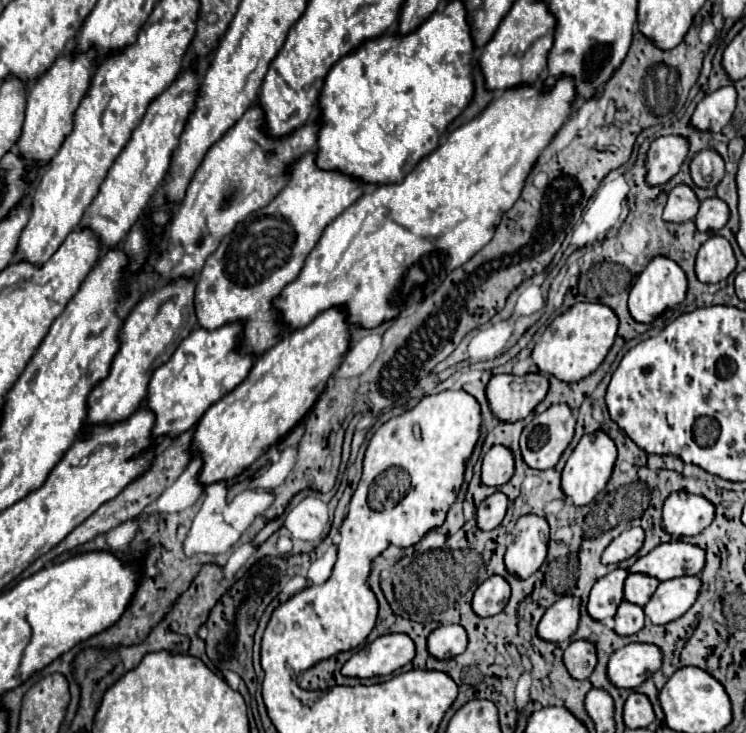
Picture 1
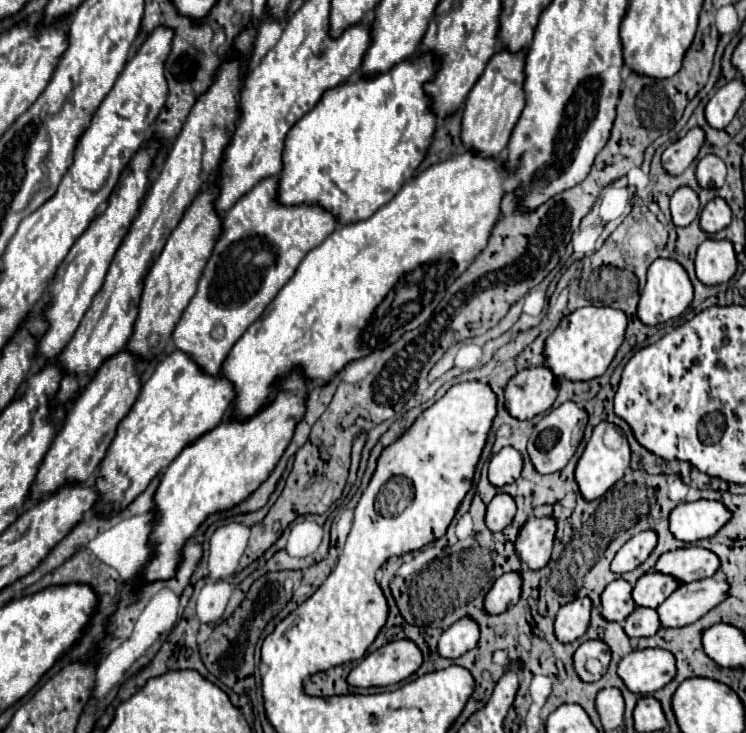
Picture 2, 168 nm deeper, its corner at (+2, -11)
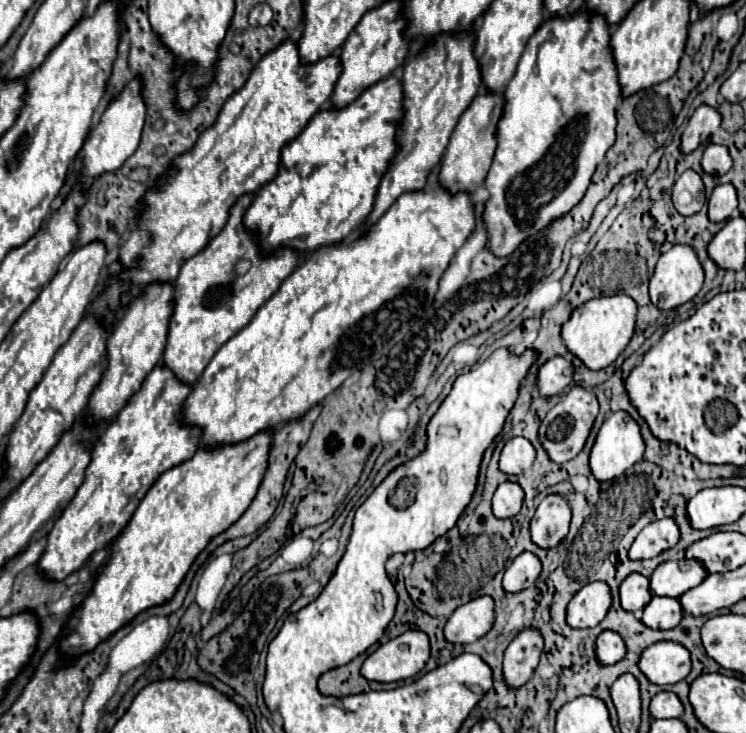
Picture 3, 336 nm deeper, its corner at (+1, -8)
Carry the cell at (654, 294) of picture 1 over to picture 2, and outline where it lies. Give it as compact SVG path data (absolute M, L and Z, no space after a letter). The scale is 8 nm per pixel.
M656 259L648 269L648 281L644 287L644 293L638 303L638 317L646 325L658 325L672 317L678 317L684 313L684 309L690 305L694 297L692 281L684 269L682 263L676 259Z

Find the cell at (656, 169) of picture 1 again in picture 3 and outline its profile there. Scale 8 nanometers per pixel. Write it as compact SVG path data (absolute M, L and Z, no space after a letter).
M699 106L695 110L695 114L691 116L683 136L681 136L681 146L679 150L683 154L691 154L693 150L697 150L713 130L717 130L721 124L721 116L717 114L715 108L711 106Z

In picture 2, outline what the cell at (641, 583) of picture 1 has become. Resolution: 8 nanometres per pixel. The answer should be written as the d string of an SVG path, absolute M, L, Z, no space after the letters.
M650 571L638 579L634 585L632 597L636 605L652 607L656 609L664 599L668 599L682 583L678 579L672 579L672 575L660 575L658 571Z

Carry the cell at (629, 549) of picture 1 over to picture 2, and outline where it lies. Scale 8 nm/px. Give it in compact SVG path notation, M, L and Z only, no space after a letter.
M642 531L634 537L630 537L624 547L616 553L614 561L612 561L612 571L618 575L624 575L632 569L636 569L640 563L644 563L648 559L648 555L652 553L652 549L658 543L658 535L656 531Z

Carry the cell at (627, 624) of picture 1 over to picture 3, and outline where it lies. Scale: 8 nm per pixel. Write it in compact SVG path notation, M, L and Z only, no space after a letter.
M653 596L641 614L641 622L653 630L675 628L681 622L681 618L683 612L681 606L677 604L677 598L661 598L661 596Z

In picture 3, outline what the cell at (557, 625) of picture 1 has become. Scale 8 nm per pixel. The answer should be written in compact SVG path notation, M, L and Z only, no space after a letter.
M605 582L585 584L567 606L567 624L571 628L593 628L605 618L609 604L611 594Z

